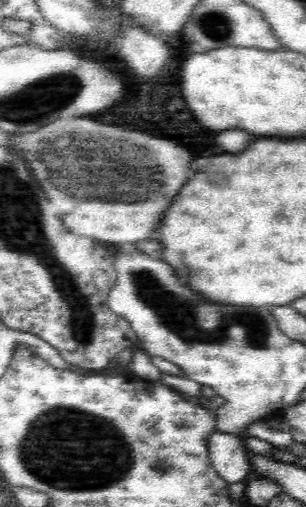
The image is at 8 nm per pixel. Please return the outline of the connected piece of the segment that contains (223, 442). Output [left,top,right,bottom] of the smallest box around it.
[206,430,252,484]

